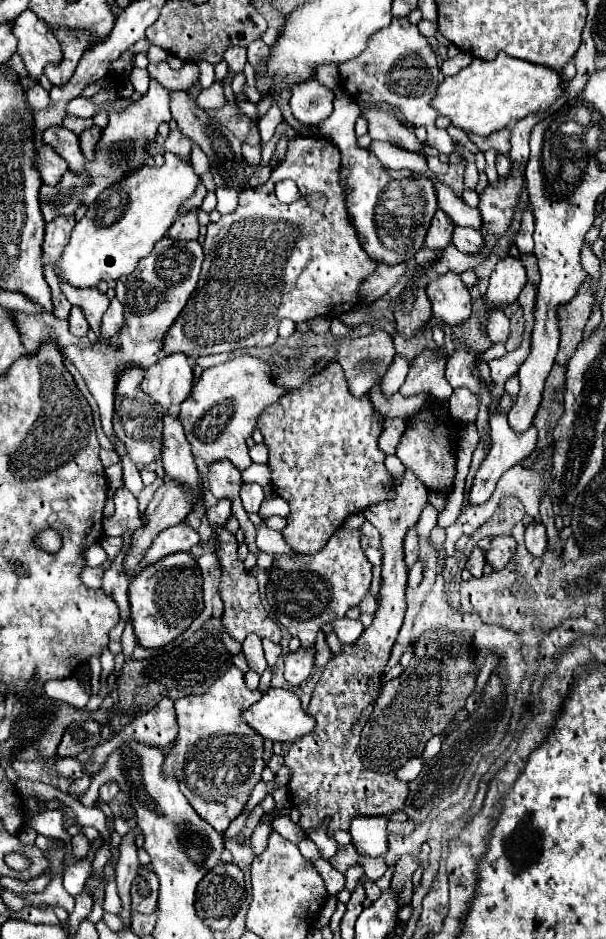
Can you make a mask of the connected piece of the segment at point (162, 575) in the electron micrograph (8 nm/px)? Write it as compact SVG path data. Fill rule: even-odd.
M188 552L170 554L164 560L144 568L140 574L132 576L130 588L130 612L132 612L132 626L136 630L138 644L146 650L158 650L176 640L190 628L194 618L204 608L202 602L202 576L196 560Z

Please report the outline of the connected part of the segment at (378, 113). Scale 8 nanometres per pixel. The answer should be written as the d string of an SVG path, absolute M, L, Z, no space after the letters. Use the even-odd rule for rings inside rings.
M362 108L360 116L368 122L368 134L372 140L386 140L404 150L420 152L420 142L414 136L414 130L402 126L392 112L380 108Z

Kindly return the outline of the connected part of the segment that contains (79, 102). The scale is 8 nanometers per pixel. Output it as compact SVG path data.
M74 98L74 100L66 106L66 112L68 112L68 114L80 116L80 118L90 118L90 116L94 116L98 110L106 110L106 106L94 106L94 104L90 104L88 98Z

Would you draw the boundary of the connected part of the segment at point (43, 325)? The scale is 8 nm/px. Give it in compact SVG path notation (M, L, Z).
M162 238L154 246L150 256L138 262L138 268L132 274L122 276L116 282L116 298L124 306L126 324L122 326L122 332L118 332L118 336L112 336L108 340L108 344L106 342L94 344L86 336L84 338L72 336L68 330L68 322L58 320L50 312L40 312L40 314L26 314L20 310L10 312L14 316L14 322L18 324L18 332L22 336L22 344L26 346L28 354L34 354L44 338L54 338L62 346L62 352L66 354L64 358L72 362L84 376L100 408L102 428L110 442L114 442L112 416L114 416L114 384L118 384L118 372L122 368L130 368L130 364L146 370L158 358L162 358L162 334L170 330L170 324L174 324L174 320L180 316L182 308L186 306L186 300L194 292L198 284L202 260L204 254L198 240L174 242L170 238Z

